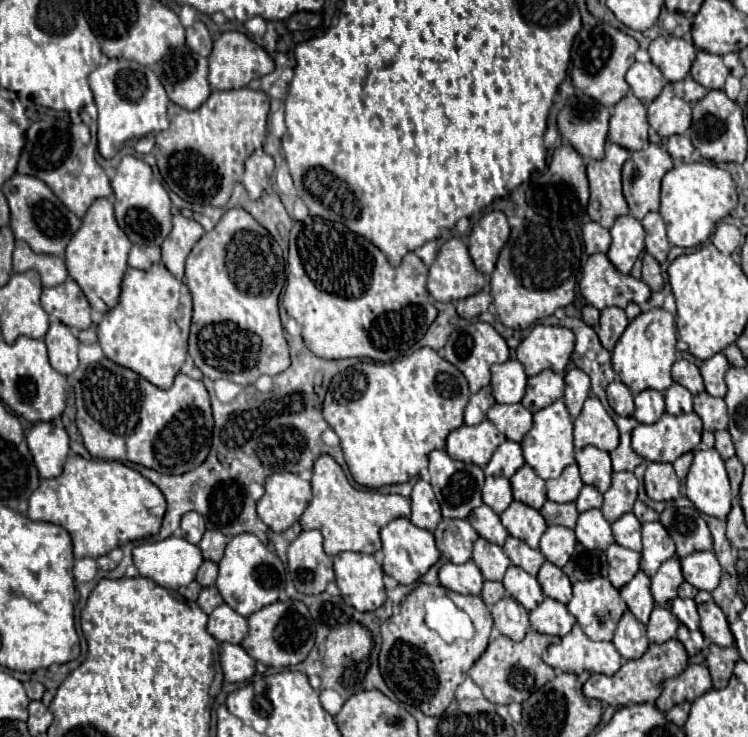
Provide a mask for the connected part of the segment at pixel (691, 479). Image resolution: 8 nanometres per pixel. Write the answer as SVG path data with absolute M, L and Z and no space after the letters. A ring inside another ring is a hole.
M715 449L695 451L695 459L685 479L689 501L705 515L725 519L731 511L731 487L723 459Z

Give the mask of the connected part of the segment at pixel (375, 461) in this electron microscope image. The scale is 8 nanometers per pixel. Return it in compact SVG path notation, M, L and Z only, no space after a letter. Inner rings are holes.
M423 347L413 355L393 363L361 361L331 379L323 401L323 417L329 427L339 435L345 463L355 483L379 489L383 485L405 483L419 475L427 467L427 457L433 449L445 449L447 435L463 425L463 411L469 403L469 387L463 373L449 361L437 355L437 351Z

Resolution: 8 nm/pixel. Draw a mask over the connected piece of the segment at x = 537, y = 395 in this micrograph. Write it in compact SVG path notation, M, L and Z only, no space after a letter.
M541 371L535 377L529 377L527 381L527 391L521 403L531 411L537 413L539 409L551 405L557 399L563 399L563 375L555 371Z

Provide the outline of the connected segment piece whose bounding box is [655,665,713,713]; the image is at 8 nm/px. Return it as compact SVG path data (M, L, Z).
M687 665L687 669L673 677L667 679L663 685L663 693L657 699L657 709L667 713L671 707L683 703L683 701L693 701L699 695L707 693L711 689L711 675L705 665Z

